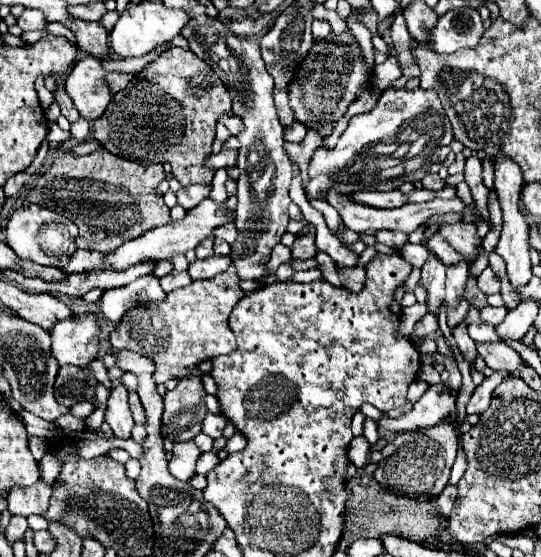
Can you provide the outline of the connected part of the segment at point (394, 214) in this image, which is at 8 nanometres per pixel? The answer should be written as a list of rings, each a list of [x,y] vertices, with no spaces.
[[[328,188],[324,192],[324,200],[336,208],[336,212],[340,214],[342,222],[354,230],[354,232],[366,232],[366,230],[398,230],[398,232],[404,232],[404,234],[410,234],[414,232],[420,224],[424,224],[428,218],[432,216],[440,216],[440,214],[446,214],[446,212],[464,212],[464,202],[460,198],[452,198],[452,200],[430,200],[426,204],[406,204],[404,208],[396,208],[396,210],[380,210],[380,208],[372,208],[372,206],[366,206],[366,204],[358,204],[352,200],[352,196],[344,196],[342,192],[334,190],[334,188]]]

